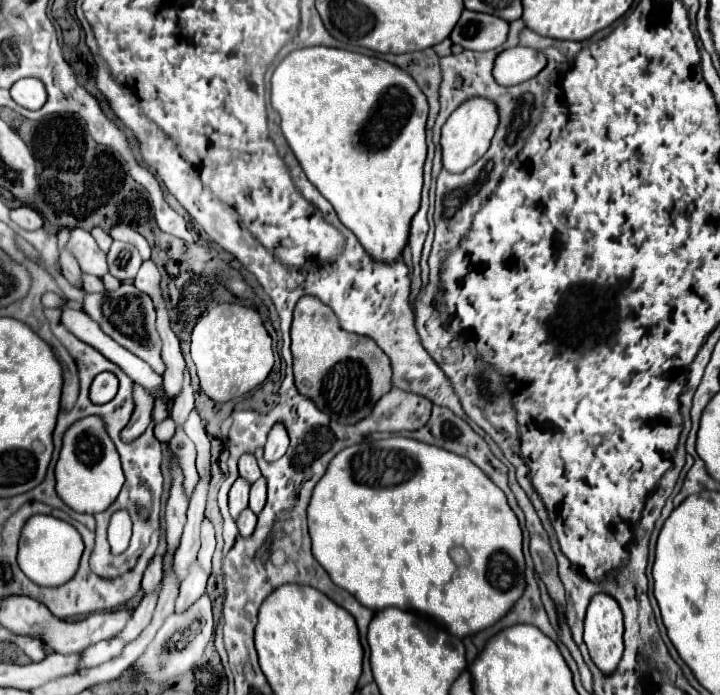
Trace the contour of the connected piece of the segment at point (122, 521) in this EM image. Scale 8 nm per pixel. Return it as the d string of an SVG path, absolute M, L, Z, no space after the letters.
M116 510L108 524L108 542L110 542L112 552L122 554L128 548L130 536L132 536L132 520L130 520L128 512Z

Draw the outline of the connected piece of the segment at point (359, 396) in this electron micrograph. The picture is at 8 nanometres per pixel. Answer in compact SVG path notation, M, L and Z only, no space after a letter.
M302 296L294 308L292 356L300 394L312 398L322 412L340 424L356 424L366 418L380 396L392 388L390 358L382 348L368 336L342 330L336 314L316 296Z

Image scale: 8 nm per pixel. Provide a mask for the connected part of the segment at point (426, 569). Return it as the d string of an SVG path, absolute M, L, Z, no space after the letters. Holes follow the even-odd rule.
M392 436L384 440L372 440L372 442L360 442L356 446L348 446L342 452L334 456L334 460L328 464L326 474L318 480L316 488L312 490L312 498L308 504L308 530L312 538L312 554L318 560L318 564L328 572L332 582L344 590L348 590L360 604L364 604L370 610L382 610L388 606L396 606L402 610L420 610L430 616L438 616L442 624L446 624L446 630L452 632L452 636L464 638L472 636L478 630L484 630L492 626L496 620L500 620L512 604L520 598L524 592L524 556L522 556L522 530L518 524L518 518L510 510L504 492L484 474L480 468L476 468L468 458L458 456L454 452L418 442L418 440L406 440L402 436ZM454 548L462 548L468 554L468 564L460 566L452 560L450 552Z

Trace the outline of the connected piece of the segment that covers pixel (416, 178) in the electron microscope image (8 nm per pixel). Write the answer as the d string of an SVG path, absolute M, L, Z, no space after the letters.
M314 46L314 48L302 48L290 52L274 70L272 74L272 108L280 114L282 118L282 134L292 148L294 156L298 158L304 174L308 180L320 190L320 194L334 206L340 222L354 232L358 242L366 248L366 252L372 256L376 262L396 262L396 258L402 256L408 240L410 240L410 222L414 214L420 208L420 192L422 192L422 166L426 160L426 118L428 118L428 102L426 96L420 92L416 82L398 66L392 66L386 60L350 52L350 50L338 50L338 48L328 48L328 46Z

